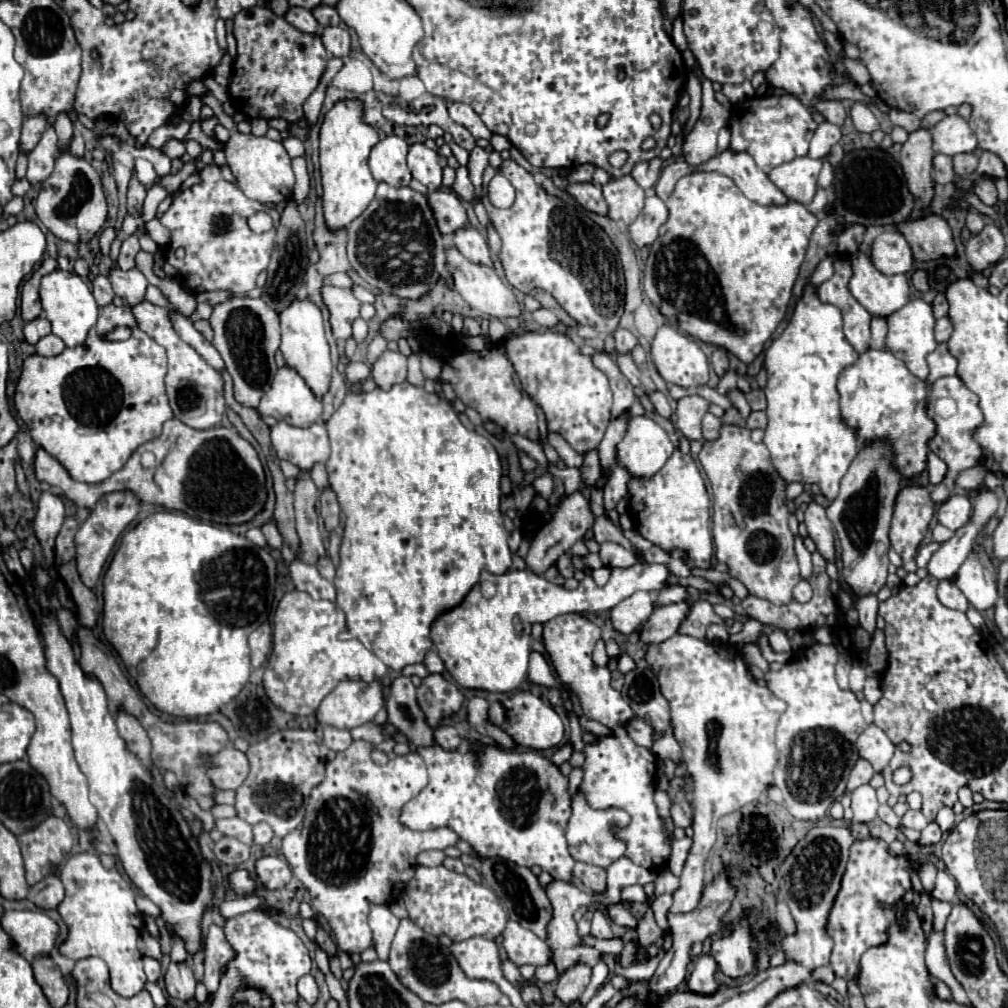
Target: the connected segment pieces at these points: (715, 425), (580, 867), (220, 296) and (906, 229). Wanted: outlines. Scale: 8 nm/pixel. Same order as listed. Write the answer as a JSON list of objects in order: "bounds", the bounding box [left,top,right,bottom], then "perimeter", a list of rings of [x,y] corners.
[{"bounds":[703,413,721,441],"perimeter":[[[707,413],[703,417],[703,439],[705,441],[715,441],[719,437],[719,429],[721,429],[721,419]]]},{"bounds":[573,863,605,893],"perimeter":[[[575,863],[573,875],[579,877],[583,881],[583,885],[595,893],[601,893],[605,889],[605,869],[603,867],[593,867],[587,863]]]},{"bounds":[195,291,229,305],"perimeter":[[[211,291],[211,293],[197,293],[197,295],[195,295],[195,299],[197,299],[197,303],[201,303],[201,301],[207,301],[209,305],[217,305],[217,303],[223,303],[225,299],[229,299],[229,293],[225,293],[225,291]]]},{"bounds":[895,215,955,261],"perimeter":[[[925,215],[895,225],[907,239],[917,261],[935,261],[941,257],[955,257],[955,241],[949,223],[939,215]]]}]

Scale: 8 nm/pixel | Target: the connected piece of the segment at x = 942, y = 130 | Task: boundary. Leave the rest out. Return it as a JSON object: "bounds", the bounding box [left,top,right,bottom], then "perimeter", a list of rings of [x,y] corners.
{"bounds":[931,115,977,155],"perimeter":[[[947,115],[937,125],[931,127],[933,135],[933,151],[943,155],[959,155],[971,153],[977,147],[975,133],[969,123],[959,115]]]}

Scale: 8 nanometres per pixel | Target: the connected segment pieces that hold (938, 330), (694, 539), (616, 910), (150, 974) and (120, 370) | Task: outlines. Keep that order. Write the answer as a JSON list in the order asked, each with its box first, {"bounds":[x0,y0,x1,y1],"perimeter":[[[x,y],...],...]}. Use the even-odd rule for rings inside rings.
[{"bounds":[935,317,953,343],"perimeter":[[[949,317],[939,319],[939,321],[935,323],[935,341],[937,341],[937,343],[947,343],[949,337],[951,337],[951,331],[953,331],[953,327],[951,327]]]},{"bounds":[627,449,713,567],"perimeter":[[[679,449],[667,459],[661,471],[653,477],[631,477],[627,483],[629,491],[629,513],[633,527],[653,545],[663,551],[681,549],[685,551],[683,563],[687,567],[711,567],[713,539],[709,531],[709,495],[705,481],[699,473],[695,459]]]},{"bounds":[609,903,637,929],"perimeter":[[[617,903],[617,905],[609,907],[609,917],[611,917],[617,925],[625,925],[625,927],[631,927],[631,929],[635,929],[635,927],[637,927],[637,919],[635,919],[635,917],[633,917],[633,913],[631,913],[631,911],[627,911],[621,903]]]},{"bounds":[143,959,159,983],"perimeter":[[[143,959],[143,965],[145,965],[147,981],[155,983],[159,979],[159,961],[155,961],[155,959]]]},{"bounds":[15,305,173,483],"perimeter":[[[107,305],[99,309],[99,319],[87,333],[85,343],[67,347],[61,355],[55,357],[43,357],[35,353],[23,361],[23,371],[15,387],[15,409],[27,423],[35,445],[43,447],[51,457],[55,457],[67,469],[71,479],[83,483],[101,483],[119,471],[139,445],[159,437],[163,423],[173,419],[163,385],[165,375],[165,349],[137,327],[131,307]],[[119,325],[129,327],[133,331],[131,337],[119,343],[105,341],[103,335]]]}]

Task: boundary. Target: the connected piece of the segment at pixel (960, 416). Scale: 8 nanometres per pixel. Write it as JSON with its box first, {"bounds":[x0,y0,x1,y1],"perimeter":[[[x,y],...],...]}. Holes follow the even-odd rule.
{"bounds":[927,375,983,503],"perimeter":[[[953,375],[953,377],[941,377],[941,379],[937,379],[937,381],[931,385],[927,413],[929,413],[929,417],[935,421],[935,425],[937,425],[937,423],[939,423],[939,425],[937,425],[937,429],[935,429],[935,435],[933,435],[931,441],[929,441],[929,449],[931,449],[937,457],[941,457],[941,459],[945,461],[945,465],[947,465],[947,473],[945,473],[943,481],[941,481],[941,483],[937,485],[937,489],[931,493],[931,497],[933,497],[935,503],[943,503],[943,501],[953,493],[955,479],[957,479],[957,475],[959,475],[963,469],[969,469],[969,467],[973,467],[973,465],[977,465],[977,463],[981,461],[981,447],[979,447],[979,443],[973,439],[975,431],[983,425],[983,413],[981,413],[981,409],[979,409],[977,403],[979,403],[977,395],[971,393],[971,391],[965,387],[965,383],[963,383],[957,375]],[[939,397],[951,397],[951,399],[955,399],[955,403],[957,403],[957,415],[955,415],[955,417],[949,417],[949,419],[935,417],[933,405],[935,405],[935,401],[937,401]]]}

